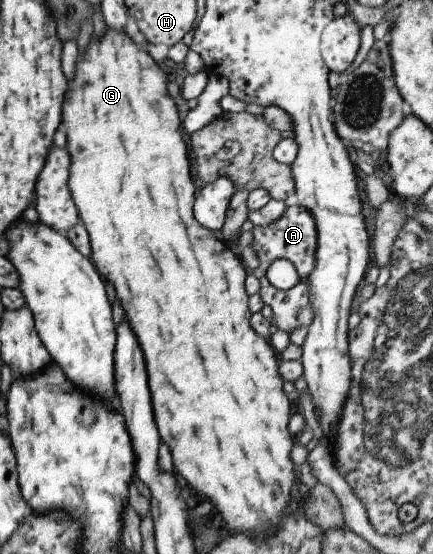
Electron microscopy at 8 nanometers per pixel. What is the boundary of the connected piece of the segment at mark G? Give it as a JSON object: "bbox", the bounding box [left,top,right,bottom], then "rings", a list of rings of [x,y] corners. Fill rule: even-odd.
{"bbox":[61,26,295,536],"rings":[[[106,26],[106,32],[101,37],[95,37],[94,32],[91,32],[91,38],[89,38],[89,44],[87,44],[85,54],[81,54],[81,52],[79,52],[75,74],[73,79],[67,84],[67,92],[65,92],[63,106],[61,106],[61,123],[63,123],[67,128],[67,152],[71,154],[71,166],[69,166],[69,190],[71,190],[73,202],[75,202],[75,204],[77,204],[77,208],[79,208],[81,220],[85,222],[85,228],[87,228],[87,232],[89,232],[89,236],[91,236],[91,248],[93,248],[93,254],[91,254],[90,259],[93,260],[93,258],[95,258],[95,262],[93,263],[97,266],[97,270],[101,272],[101,276],[105,276],[107,280],[111,280],[111,284],[115,286],[117,296],[119,296],[119,300],[121,300],[121,304],[123,304],[123,308],[125,308],[125,314],[127,314],[127,318],[131,320],[131,328],[135,330],[137,340],[139,340],[139,344],[141,344],[141,346],[143,346],[143,350],[145,350],[145,362],[147,362],[147,374],[149,374],[149,388],[151,388],[153,410],[155,410],[155,424],[157,424],[157,430],[159,430],[161,440],[163,440],[163,442],[169,446],[169,450],[171,450],[173,466],[175,466],[177,474],[179,474],[179,476],[183,476],[183,478],[185,478],[185,482],[187,482],[193,490],[197,490],[199,494],[203,494],[203,496],[205,496],[205,498],[207,498],[207,500],[217,508],[217,512],[223,516],[223,522],[225,522],[233,532],[237,532],[237,534],[249,534],[249,536],[261,536],[261,534],[267,534],[267,532],[277,530],[277,526],[281,524],[281,518],[283,518],[283,514],[285,514],[285,510],[287,510],[287,506],[289,506],[289,501],[291,500],[291,488],[293,488],[293,482],[295,482],[295,468],[293,468],[293,462],[291,462],[291,458],[289,458],[293,438],[291,438],[292,434],[287,432],[287,430],[289,430],[289,418],[291,418],[291,414],[289,412],[291,412],[292,396],[286,395],[283,391],[284,380],[281,378],[281,374],[279,374],[277,364],[278,358],[275,355],[275,350],[270,344],[270,341],[266,338],[259,338],[259,335],[255,334],[255,332],[253,332],[253,328],[249,326],[249,316],[251,316],[251,312],[249,312],[249,306],[247,306],[247,291],[245,288],[247,274],[245,271],[245,263],[240,261],[239,258],[237,258],[237,255],[227,248],[224,239],[222,239],[221,232],[219,232],[219,234],[213,234],[211,230],[205,230],[203,226],[199,226],[199,222],[193,218],[195,186],[193,186],[193,180],[191,180],[191,168],[189,168],[187,146],[185,146],[185,142],[183,142],[183,134],[181,134],[181,120],[179,120],[179,114],[177,114],[177,108],[175,108],[174,98],[171,97],[168,92],[168,83],[165,72],[163,72],[157,62],[149,55],[149,53],[147,53],[143,46],[137,45],[125,30],[113,30],[113,28]],[[209,236],[219,236],[219,238],[221,238],[221,242],[217,242],[217,240],[213,240],[213,238],[211,238],[211,240],[205,240],[205,238],[209,238]]]}

